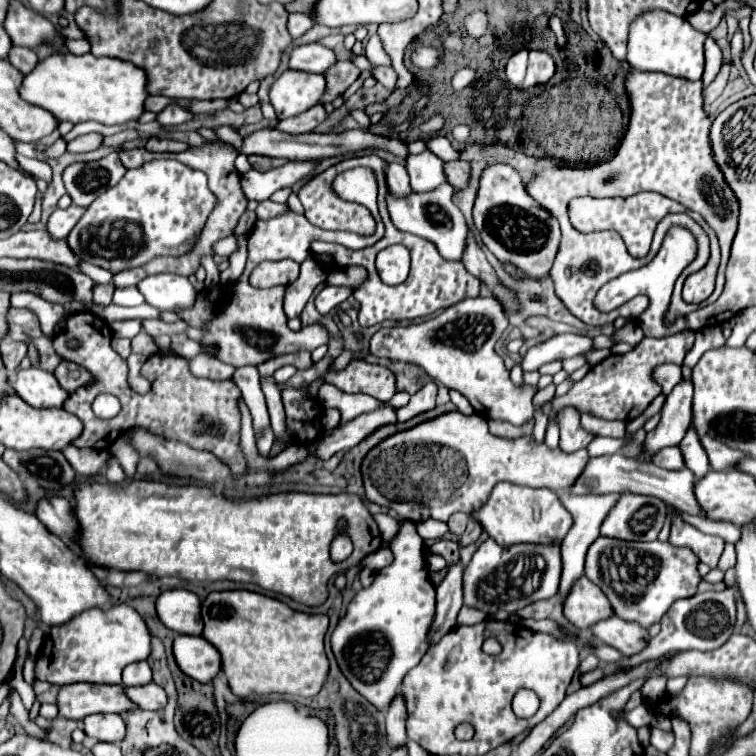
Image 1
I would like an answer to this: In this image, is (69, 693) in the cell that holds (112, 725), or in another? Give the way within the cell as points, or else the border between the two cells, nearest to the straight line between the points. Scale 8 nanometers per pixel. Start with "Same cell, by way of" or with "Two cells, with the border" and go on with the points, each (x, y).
Two cells, with the border (83, 721), (83, 719), (90, 716), (90, 714), (114, 713), (117, 715), (122, 715)

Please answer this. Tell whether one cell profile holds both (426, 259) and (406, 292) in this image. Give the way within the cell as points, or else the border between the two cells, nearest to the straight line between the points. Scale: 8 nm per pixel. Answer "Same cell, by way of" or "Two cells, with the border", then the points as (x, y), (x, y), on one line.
Same cell, by way of (419, 275)

